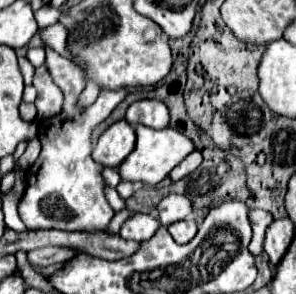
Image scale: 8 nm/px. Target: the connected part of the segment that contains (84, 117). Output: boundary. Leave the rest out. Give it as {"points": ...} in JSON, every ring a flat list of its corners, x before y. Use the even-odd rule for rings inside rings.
{"points":[[46,47,48,73,64,93,62,113,40,121,38,139,42,153,26,173,26,191,18,205,18,213,24,213,24,225,28,229,62,229,62,231,94,231,106,229,114,211,104,197,104,179,100,177,102,165,98,165,90,153,90,133,104,121,112,109,128,95,128,89,100,91,94,105,82,109,76,105,80,91,84,89,84,73,66,57]]}

